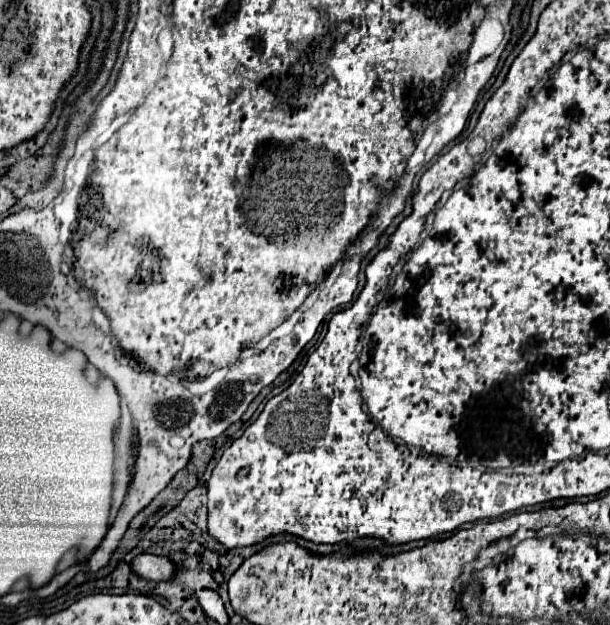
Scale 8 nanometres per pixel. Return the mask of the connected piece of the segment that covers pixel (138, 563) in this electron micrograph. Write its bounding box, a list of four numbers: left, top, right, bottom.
[132,553,174,581]

